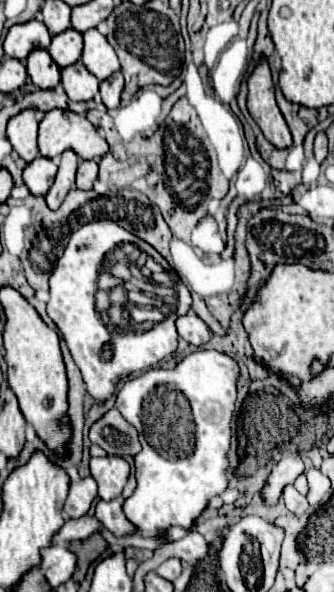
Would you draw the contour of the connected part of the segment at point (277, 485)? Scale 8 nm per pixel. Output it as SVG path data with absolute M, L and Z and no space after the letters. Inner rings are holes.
M284 453L282 459L276 463L266 487L264 487L264 501L268 505L276 505L278 503L278 497L282 493L282 489L290 483L294 483L294 479L298 475L302 475L306 471L304 467L304 461L298 453Z

